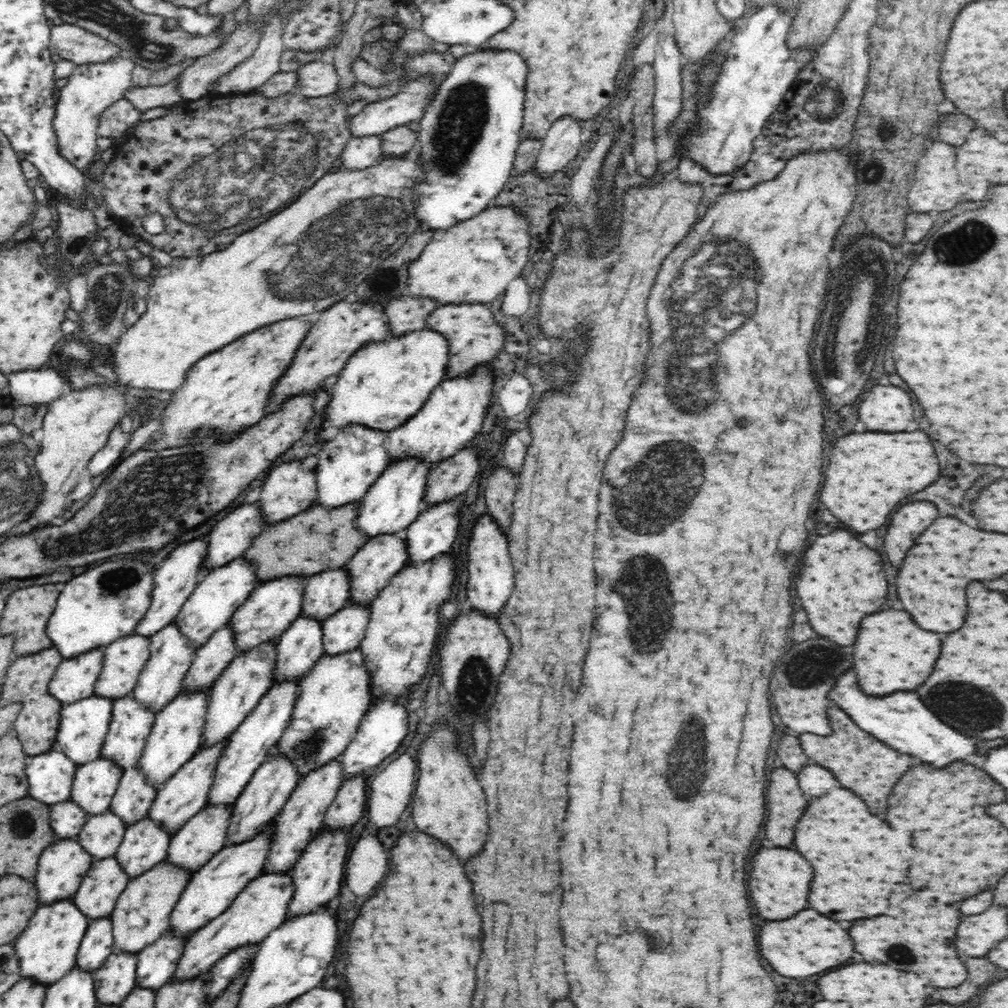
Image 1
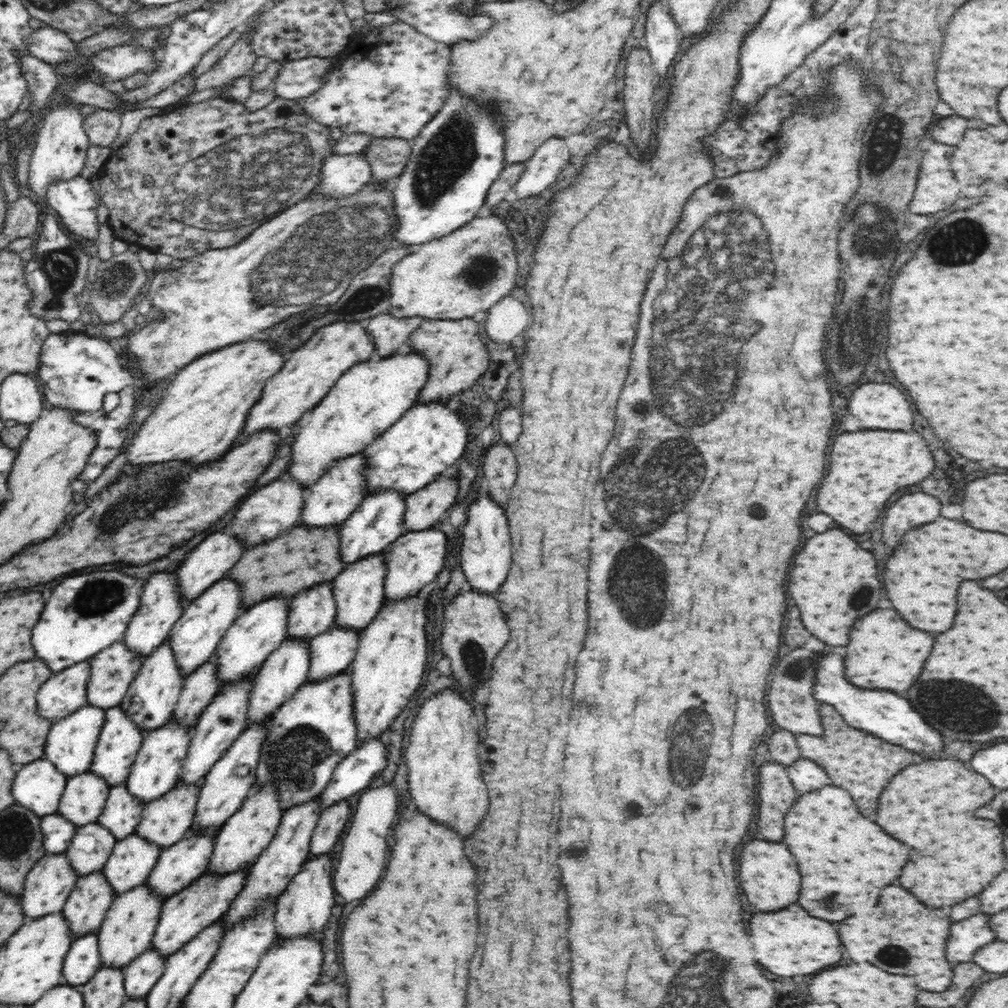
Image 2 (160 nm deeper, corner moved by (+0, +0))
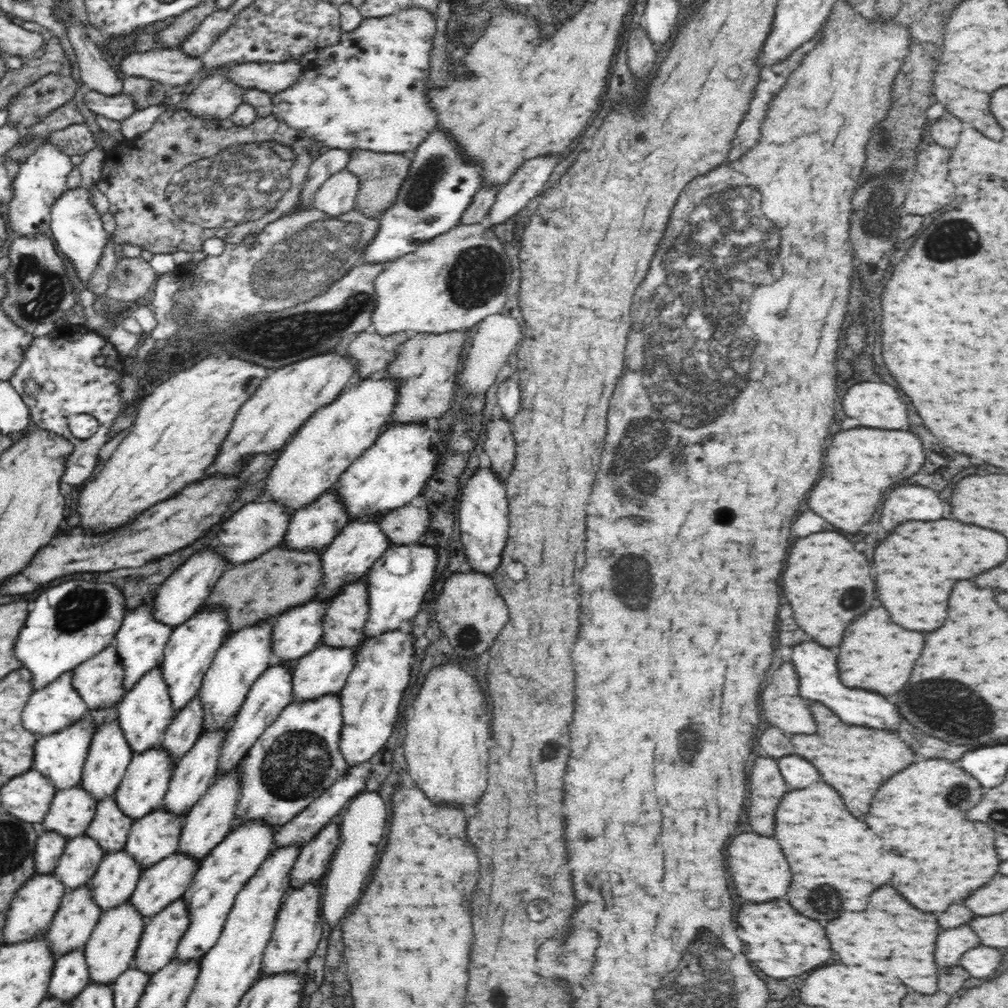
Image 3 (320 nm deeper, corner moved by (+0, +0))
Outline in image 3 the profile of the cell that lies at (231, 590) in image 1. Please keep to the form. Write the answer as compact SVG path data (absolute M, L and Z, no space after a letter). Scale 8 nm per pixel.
M212 604L210 608L198 609L190 620L173 628L166 648L164 648L160 666L176 714L199 695L204 676L228 634L226 613L223 608L219 608L215 604Z

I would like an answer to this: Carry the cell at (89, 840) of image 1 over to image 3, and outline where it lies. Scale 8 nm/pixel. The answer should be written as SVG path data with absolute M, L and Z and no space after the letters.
M87 834L69 839L59 858L53 875L67 890L89 884L92 876L106 854Z

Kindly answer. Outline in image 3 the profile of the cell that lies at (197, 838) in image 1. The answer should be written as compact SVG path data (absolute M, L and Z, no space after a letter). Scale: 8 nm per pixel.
M174 852L174 854L166 856L165 859L142 871L136 888L128 901L133 904L133 907L146 920L149 920L152 916L156 916L158 912L164 910L169 904L183 896L192 882L194 873L199 869L199 864L200 861L195 860L189 854L182 854L181 852Z

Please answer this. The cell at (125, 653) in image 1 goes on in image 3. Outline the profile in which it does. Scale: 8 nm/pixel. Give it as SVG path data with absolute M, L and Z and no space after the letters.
M115 645L107 646L72 670L72 685L89 710L113 708L123 699L124 667Z

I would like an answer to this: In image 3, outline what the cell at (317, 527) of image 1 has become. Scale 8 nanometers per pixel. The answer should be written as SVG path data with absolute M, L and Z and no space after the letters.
M285 545L276 546L250 562L227 569L201 608L210 608L212 604L223 608L229 634L246 626L254 626L268 618L274 620L286 610L306 604L315 598L317 588L323 583L325 575L321 569L321 554L322 550L300 552L290 550Z

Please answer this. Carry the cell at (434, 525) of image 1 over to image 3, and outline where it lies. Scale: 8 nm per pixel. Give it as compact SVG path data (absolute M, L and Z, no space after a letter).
M422 541L406 546L389 546L384 554L367 571L367 595L369 613L363 628L363 640L384 634L388 630L398 630L409 623L420 612L428 586L438 570L438 555L433 547Z

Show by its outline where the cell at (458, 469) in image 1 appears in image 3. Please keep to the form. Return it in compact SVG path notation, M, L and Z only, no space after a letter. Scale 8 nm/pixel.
M419 502L400 506L385 514L379 522L391 546L406 546L422 541L430 524L430 512Z

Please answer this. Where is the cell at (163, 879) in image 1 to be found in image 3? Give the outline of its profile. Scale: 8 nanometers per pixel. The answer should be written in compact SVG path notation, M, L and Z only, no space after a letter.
M129 901L122 902L120 906L106 910L100 915L83 951L89 972L89 982L112 984L123 972L133 966L133 958L146 924L147 920Z

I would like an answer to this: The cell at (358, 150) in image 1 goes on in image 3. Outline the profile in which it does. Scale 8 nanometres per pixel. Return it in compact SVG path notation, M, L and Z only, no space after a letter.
M347 168L332 174L316 192L313 206L318 211L336 217L351 212L356 206L360 182Z

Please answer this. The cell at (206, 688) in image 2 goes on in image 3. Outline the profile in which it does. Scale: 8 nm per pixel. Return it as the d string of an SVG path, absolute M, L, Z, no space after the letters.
M196 696L182 711L175 714L170 727L165 731L160 746L176 762L186 756L186 752L194 747L201 736L203 714L200 696Z

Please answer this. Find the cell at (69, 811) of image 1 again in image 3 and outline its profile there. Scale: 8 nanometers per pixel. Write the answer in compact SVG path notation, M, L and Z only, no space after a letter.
M39 828L34 851L35 874L50 874L50 872L53 872L67 842L68 838Z

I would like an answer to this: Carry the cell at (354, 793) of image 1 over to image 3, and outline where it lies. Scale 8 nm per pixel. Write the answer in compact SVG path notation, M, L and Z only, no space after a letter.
M328 822L305 844L290 871L291 889L302 888L308 882L318 882L329 870L330 862L340 844L339 824Z

